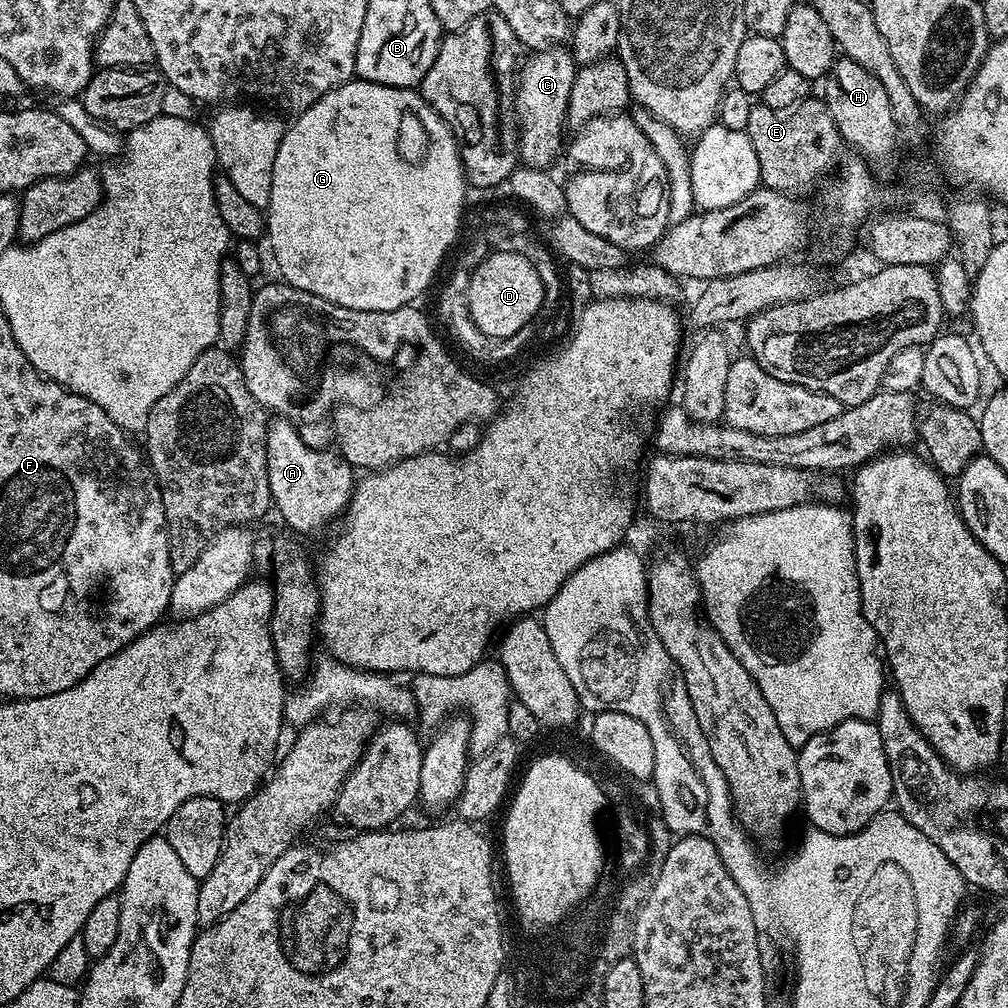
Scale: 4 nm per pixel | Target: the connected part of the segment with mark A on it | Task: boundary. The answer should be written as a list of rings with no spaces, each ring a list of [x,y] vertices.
[[[276,418],[269,423],[266,466],[275,511],[280,511],[281,518],[294,531],[316,532],[332,519],[335,521],[347,509],[354,487],[352,465],[335,451],[306,446],[296,427],[288,420]]]

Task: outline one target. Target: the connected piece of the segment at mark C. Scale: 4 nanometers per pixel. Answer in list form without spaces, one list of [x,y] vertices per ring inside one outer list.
[[[564,46],[541,48],[529,56],[532,57],[529,60],[527,57],[519,69],[518,87],[514,93],[519,128],[518,156],[529,168],[551,169],[556,155],[559,152],[561,155],[562,145],[565,143],[564,132],[566,133],[570,90],[574,86],[578,65],[571,51]]]

